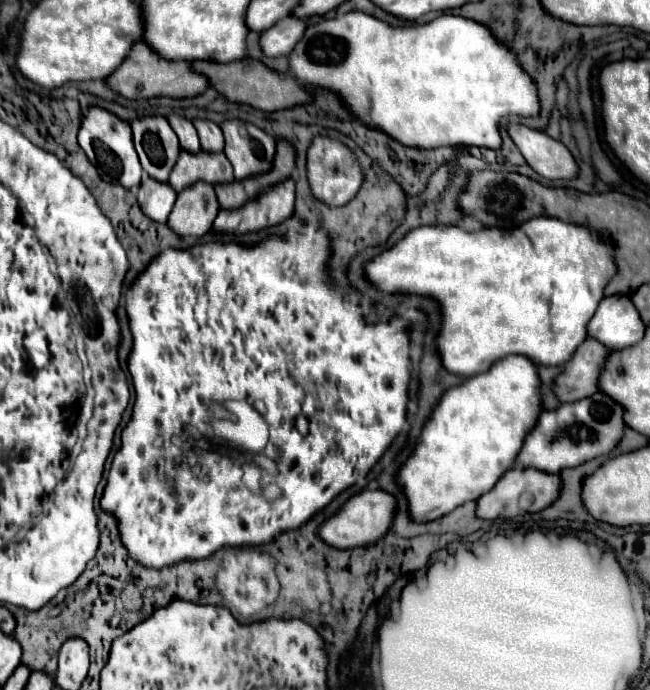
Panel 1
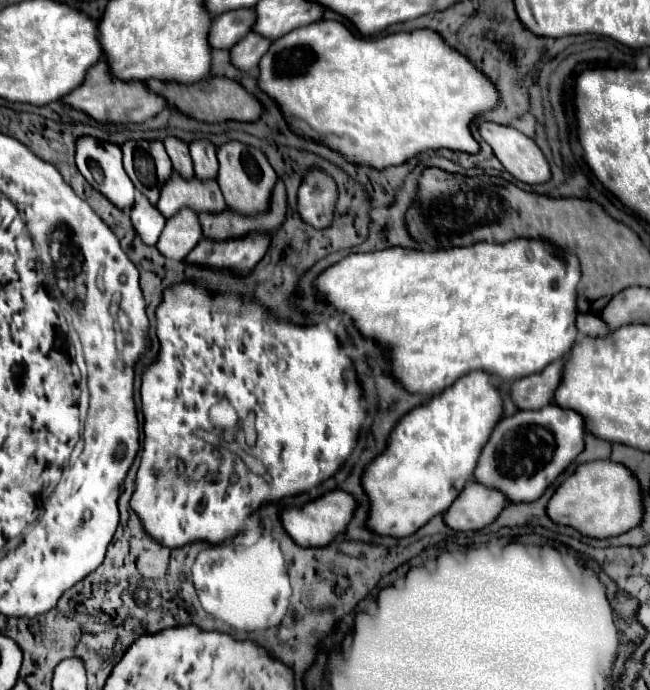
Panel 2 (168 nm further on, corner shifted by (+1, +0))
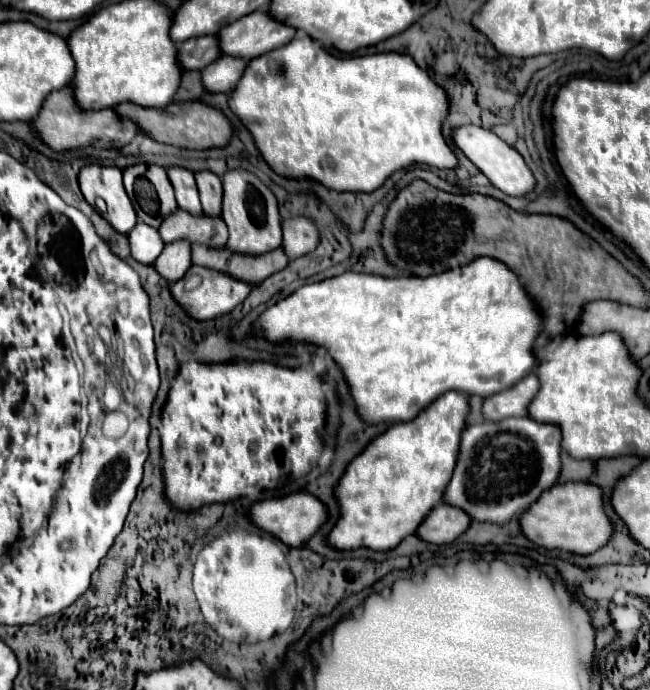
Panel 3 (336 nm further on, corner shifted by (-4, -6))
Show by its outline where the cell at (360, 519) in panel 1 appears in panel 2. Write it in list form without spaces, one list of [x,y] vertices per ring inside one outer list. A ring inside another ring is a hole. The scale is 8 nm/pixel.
[[[336,489],[336,491],[330,491],[330,493],[322,495],[316,501],[306,503],[300,509],[282,511],[282,525],[298,545],[302,545],[302,547],[326,547],[334,539],[338,539],[346,533],[350,521],[354,519],[356,507],[358,507],[358,503],[356,503],[354,495],[350,495],[342,489]]]

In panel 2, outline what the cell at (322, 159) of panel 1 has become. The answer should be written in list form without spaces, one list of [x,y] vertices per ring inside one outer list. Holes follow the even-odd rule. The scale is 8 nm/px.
[[[320,167],[308,169],[298,191],[298,213],[304,223],[324,229],[332,223],[338,201],[336,181]]]

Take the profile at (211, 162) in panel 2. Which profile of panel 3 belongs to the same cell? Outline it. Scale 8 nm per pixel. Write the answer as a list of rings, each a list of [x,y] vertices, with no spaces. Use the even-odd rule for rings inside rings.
[[[201,171],[195,175],[195,179],[197,179],[199,195],[201,195],[203,213],[209,217],[219,217],[221,215],[221,197],[223,197],[221,179],[211,171]]]

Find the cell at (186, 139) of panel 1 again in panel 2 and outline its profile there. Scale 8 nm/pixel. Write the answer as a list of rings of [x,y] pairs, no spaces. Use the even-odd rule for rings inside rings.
[[[166,137],[164,147],[172,159],[174,171],[178,171],[182,177],[188,177],[188,179],[194,177],[194,165],[190,161],[190,149],[188,149],[190,145],[178,137]]]

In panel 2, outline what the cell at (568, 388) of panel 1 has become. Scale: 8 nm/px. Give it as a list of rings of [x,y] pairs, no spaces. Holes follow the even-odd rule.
[[[566,359],[550,363],[542,373],[528,375],[514,383],[512,397],[520,409],[542,409],[554,403],[554,393],[562,381]]]

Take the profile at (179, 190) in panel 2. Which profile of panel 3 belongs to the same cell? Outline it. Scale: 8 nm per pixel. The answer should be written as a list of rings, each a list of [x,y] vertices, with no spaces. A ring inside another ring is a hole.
[[[181,209],[161,223],[159,235],[163,243],[173,243],[179,239],[189,241],[191,245],[207,243],[207,247],[223,247],[227,243],[227,227],[223,219],[211,219],[207,215],[193,217]]]

